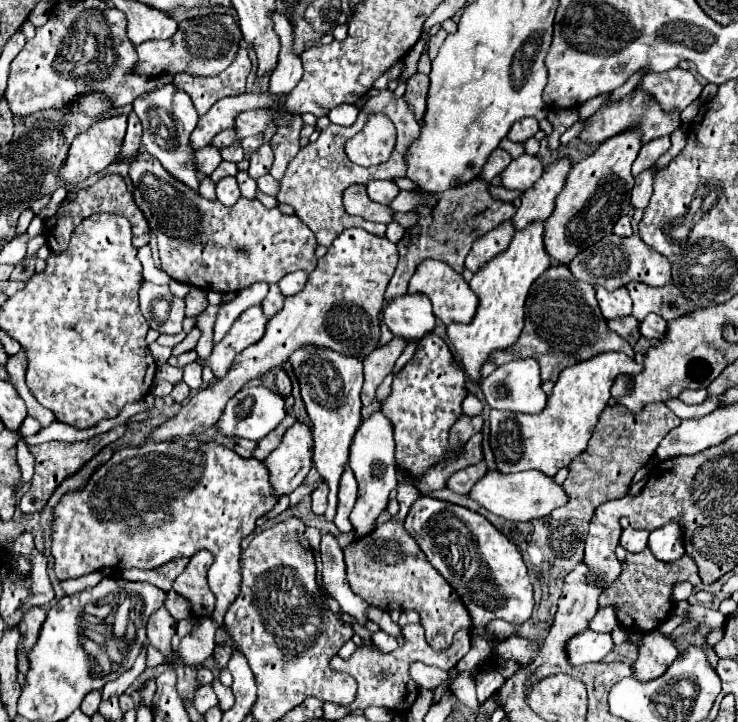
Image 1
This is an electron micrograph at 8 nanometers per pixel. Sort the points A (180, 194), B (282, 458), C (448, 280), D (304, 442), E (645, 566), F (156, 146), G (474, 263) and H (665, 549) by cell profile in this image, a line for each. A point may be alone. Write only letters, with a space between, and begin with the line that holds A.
A
B D
C
E
F
G
H

